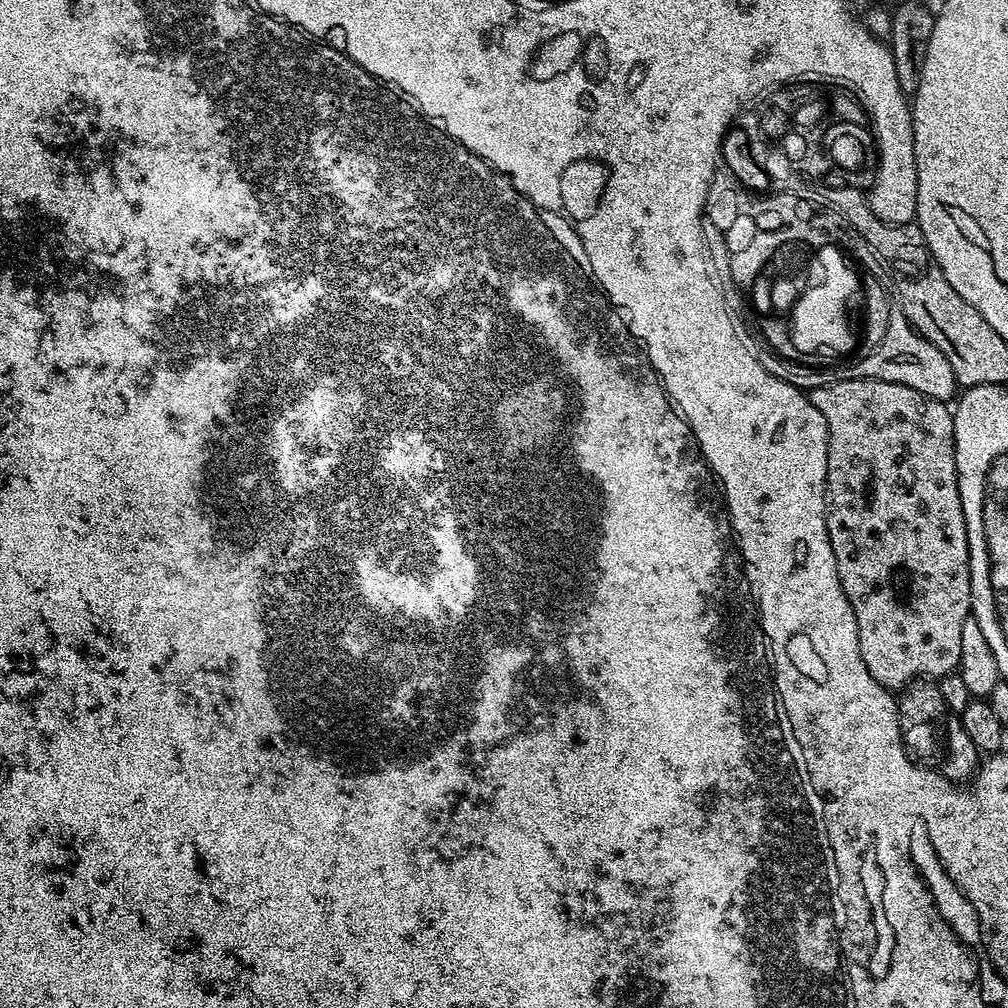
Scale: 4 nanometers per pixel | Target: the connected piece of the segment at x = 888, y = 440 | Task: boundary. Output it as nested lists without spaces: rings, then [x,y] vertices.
[[[839,380],[826,386],[818,386],[807,393],[809,402],[818,406],[822,418],[826,418],[828,427],[828,533],[830,546],[834,550],[838,578],[842,582],[842,590],[854,610],[854,618],[858,622],[858,646],[862,654],[862,662],[866,662],[866,670],[870,670],[874,682],[878,682],[889,690],[900,690],[913,682],[936,682],[945,676],[951,676],[959,669],[962,654],[962,626],[970,619],[972,610],[972,591],[970,590],[970,562],[968,561],[968,531],[966,518],[962,514],[962,498],[958,490],[958,474],[956,473],[956,455],[954,454],[954,422],[953,409],[945,401],[935,400],[926,394],[918,394],[918,390],[910,390],[910,386],[902,386],[898,382],[882,382],[881,380]]]

